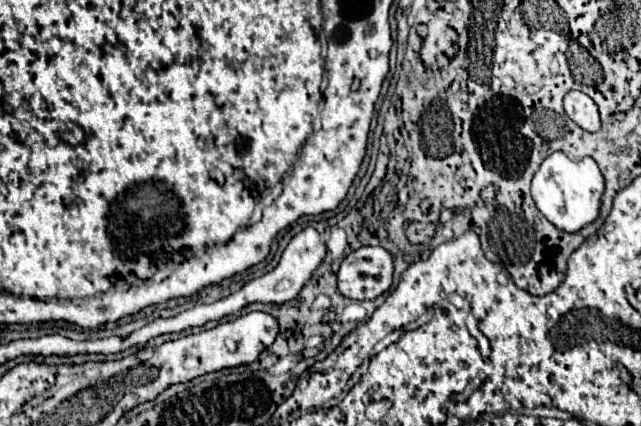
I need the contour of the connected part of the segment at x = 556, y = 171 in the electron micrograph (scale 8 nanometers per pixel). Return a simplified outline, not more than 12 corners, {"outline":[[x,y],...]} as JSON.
{"outline":[[556,151],[532,179],[540,213],[574,233],[598,217],[592,157]]}

